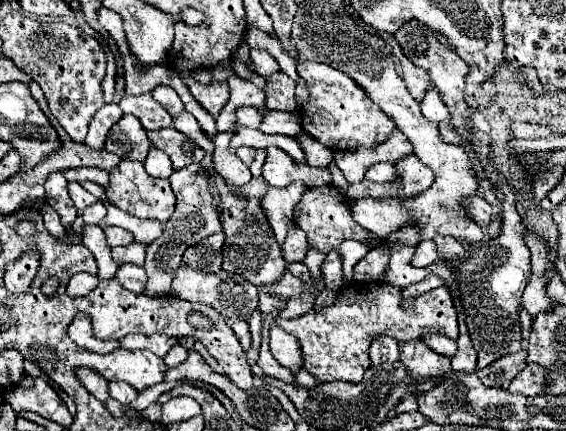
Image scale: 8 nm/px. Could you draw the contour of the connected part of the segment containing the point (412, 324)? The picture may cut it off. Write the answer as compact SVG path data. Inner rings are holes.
M356 282L342 290L336 297L336 304L332 304L330 308L324 310L310 310L308 314L294 318L294 320L284 320L284 318L276 318L276 326L286 330L288 334L296 336L300 350L302 350L302 368L308 370L312 376L316 376L320 382L328 382L328 380L346 380L346 382L360 382L362 374L366 370L366 366L370 364L368 360L368 348L370 342L382 334L396 338L398 342L408 342L414 338L422 338L426 334L432 332L442 332L448 338L458 338L458 324L456 324L456 308L452 304L452 296L446 286L440 286L428 294L422 294L418 298L418 302L410 308L404 310L400 306L402 302L402 288L391 284L382 284L382 282Z

